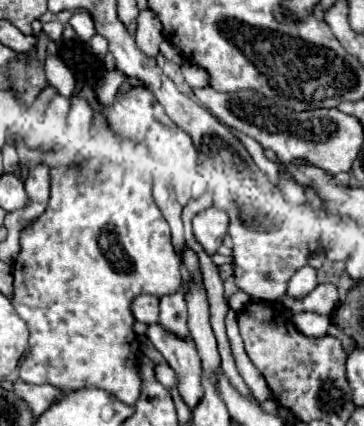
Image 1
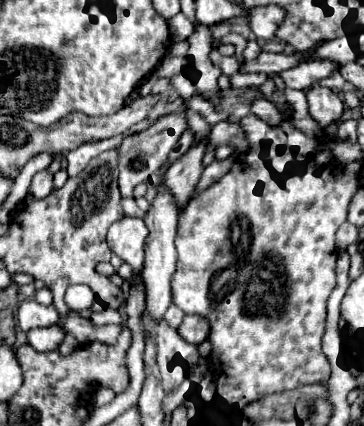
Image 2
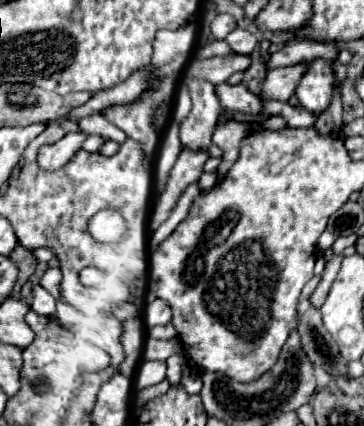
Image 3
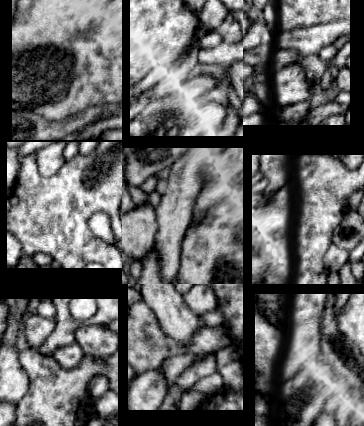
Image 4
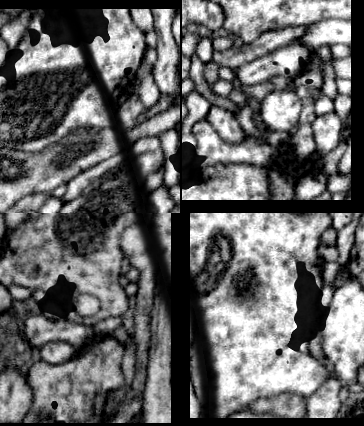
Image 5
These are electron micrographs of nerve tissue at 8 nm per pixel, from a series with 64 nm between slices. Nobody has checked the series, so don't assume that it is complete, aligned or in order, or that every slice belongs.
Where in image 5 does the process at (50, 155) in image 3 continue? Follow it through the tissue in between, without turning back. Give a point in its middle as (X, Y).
(14, 215)

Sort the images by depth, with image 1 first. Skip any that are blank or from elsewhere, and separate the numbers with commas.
1, 5, 2, 4, 3

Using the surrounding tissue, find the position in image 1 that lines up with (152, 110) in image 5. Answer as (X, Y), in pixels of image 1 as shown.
(141, 63)

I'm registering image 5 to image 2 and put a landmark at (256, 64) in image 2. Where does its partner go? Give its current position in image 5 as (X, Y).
(209, 62)

